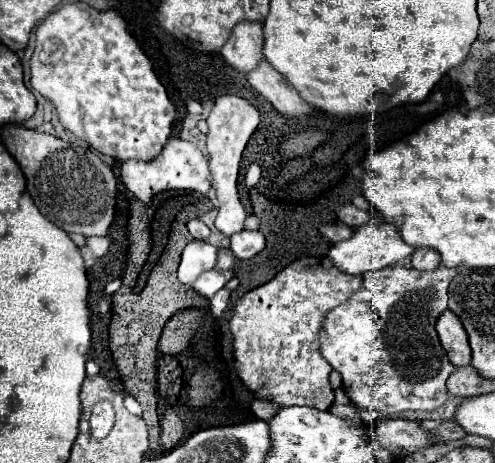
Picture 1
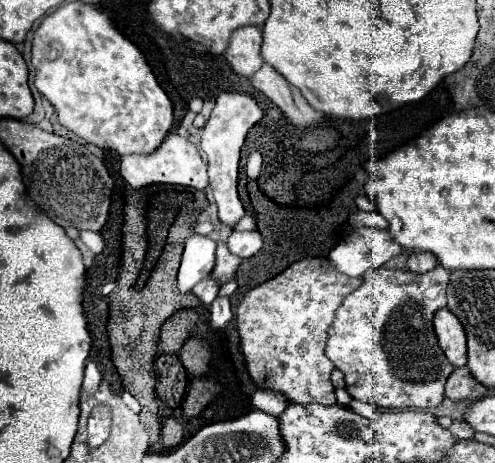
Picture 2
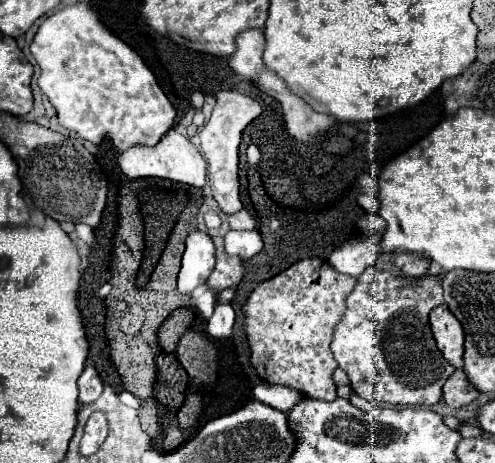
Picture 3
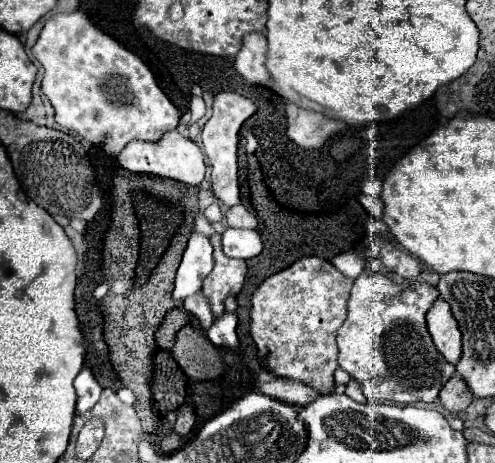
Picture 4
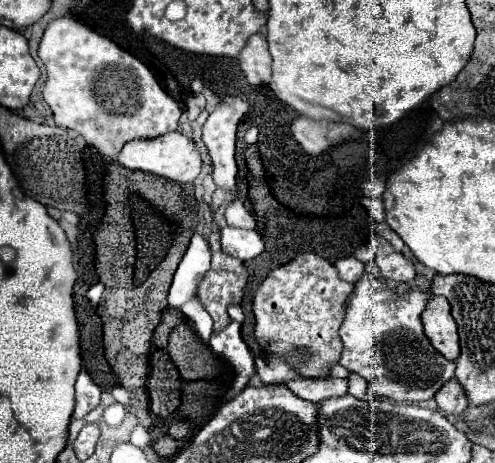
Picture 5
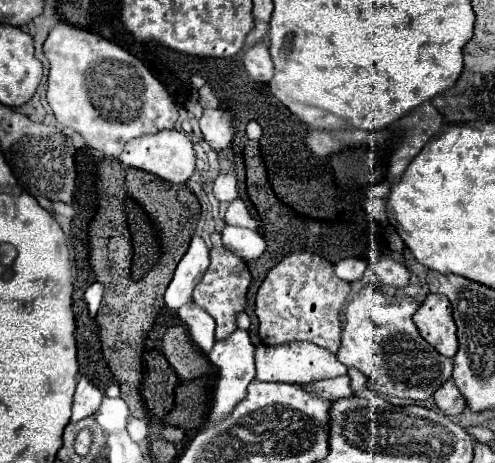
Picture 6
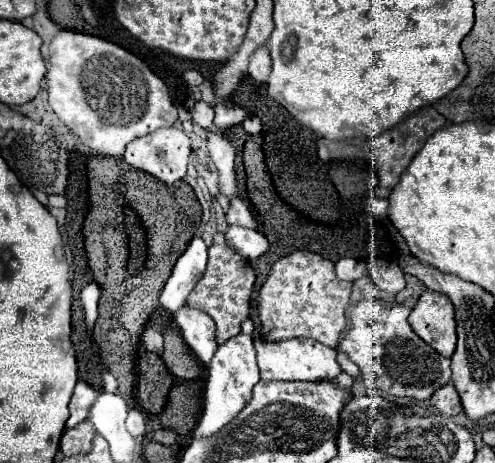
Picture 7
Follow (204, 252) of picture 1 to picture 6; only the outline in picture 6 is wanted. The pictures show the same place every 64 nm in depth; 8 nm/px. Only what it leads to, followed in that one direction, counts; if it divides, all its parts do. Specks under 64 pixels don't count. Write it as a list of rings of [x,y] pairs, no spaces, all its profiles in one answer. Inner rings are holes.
[[[194,236],[188,252],[180,260],[180,264],[176,266],[174,278],[164,294],[166,306],[170,310],[178,310],[180,306],[192,302],[192,290],[202,280],[208,266],[210,266],[208,246],[204,244],[204,240],[200,236]]]

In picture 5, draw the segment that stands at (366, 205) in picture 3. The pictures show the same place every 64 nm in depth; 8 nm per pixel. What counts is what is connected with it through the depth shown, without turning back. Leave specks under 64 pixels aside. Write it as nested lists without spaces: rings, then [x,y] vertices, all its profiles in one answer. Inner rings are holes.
[[[364,198],[364,206],[375,222],[384,222],[384,202],[376,198]]]

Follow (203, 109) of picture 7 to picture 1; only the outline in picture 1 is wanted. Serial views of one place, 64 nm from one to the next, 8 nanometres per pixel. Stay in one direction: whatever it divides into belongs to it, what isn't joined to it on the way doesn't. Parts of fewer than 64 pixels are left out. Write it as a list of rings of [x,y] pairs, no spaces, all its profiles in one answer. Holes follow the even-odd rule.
[[[226,94],[226,96],[220,96],[216,100],[216,106],[212,108],[210,116],[206,118],[208,122],[208,156],[210,156],[210,170],[212,170],[212,176],[214,176],[214,190],[218,194],[218,202],[220,202],[220,208],[218,208],[218,218],[216,218],[216,228],[224,234],[224,236],[232,236],[240,230],[244,230],[244,218],[246,218],[246,210],[244,206],[240,204],[240,198],[238,198],[238,188],[236,188],[236,182],[238,182],[238,170],[240,170],[240,158],[242,158],[242,150],[246,148],[250,136],[254,134],[256,126],[260,124],[260,114],[258,110],[246,102],[244,98],[238,98],[238,96],[232,96],[232,94]]]

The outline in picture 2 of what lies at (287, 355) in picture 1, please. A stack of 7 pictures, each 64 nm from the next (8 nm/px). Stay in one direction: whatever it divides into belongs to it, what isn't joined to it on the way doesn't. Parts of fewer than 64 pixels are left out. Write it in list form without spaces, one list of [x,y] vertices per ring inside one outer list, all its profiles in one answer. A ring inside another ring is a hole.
[[[306,257],[288,266],[272,280],[252,288],[236,308],[236,330],[240,336],[240,352],[244,356],[246,370],[250,374],[250,380],[256,384],[256,388],[264,386],[268,390],[280,392],[282,396],[286,396],[288,402],[294,404],[312,404],[312,402],[324,406],[336,404],[334,386],[330,382],[334,364],[328,360],[328,356],[324,356],[324,338],[328,326],[332,324],[332,316],[336,308],[360,284],[362,278],[348,278],[336,272],[328,258]]]

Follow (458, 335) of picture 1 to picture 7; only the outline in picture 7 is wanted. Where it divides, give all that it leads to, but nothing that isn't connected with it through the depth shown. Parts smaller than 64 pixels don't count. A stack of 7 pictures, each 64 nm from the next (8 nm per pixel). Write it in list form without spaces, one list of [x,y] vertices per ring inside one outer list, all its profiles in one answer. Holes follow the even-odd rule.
[[[426,290],[410,314],[412,330],[436,352],[450,358],[456,350],[454,306],[448,296]]]

